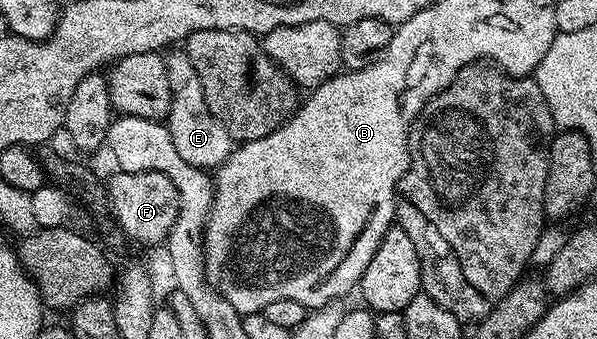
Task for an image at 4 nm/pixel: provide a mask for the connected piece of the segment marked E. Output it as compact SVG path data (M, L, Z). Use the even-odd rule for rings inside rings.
M175 50L179 51L166 56L169 85L171 86L171 105L165 124L175 148L183 160L205 169L217 169L231 154L233 140L205 105L201 77L197 77L197 69L193 69L193 61L189 61L186 50Z

